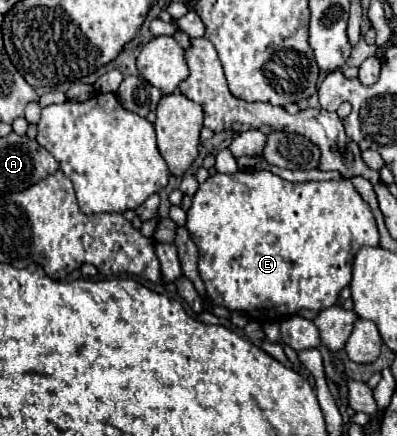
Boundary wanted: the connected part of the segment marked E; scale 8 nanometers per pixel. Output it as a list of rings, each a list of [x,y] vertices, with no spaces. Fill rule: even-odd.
[[[236,171],[232,175],[222,175],[216,173],[214,177],[208,177],[206,183],[200,185],[198,193],[192,199],[192,207],[188,211],[188,221],[186,229],[192,235],[192,241],[198,241],[198,271],[206,283],[206,293],[212,299],[212,303],[222,305],[232,311],[244,311],[250,319],[254,321],[278,321],[278,317],[288,317],[294,315],[298,309],[310,309],[310,311],[322,311],[326,307],[332,307],[338,301],[340,291],[350,283],[352,279],[352,263],[354,255],[358,253],[360,247],[364,245],[378,245],[380,243],[380,233],[374,221],[374,215],[368,207],[368,203],[360,197],[352,181],[346,179],[332,179],[332,181],[306,181],[306,183],[290,183],[280,177],[276,177],[270,171]]]

